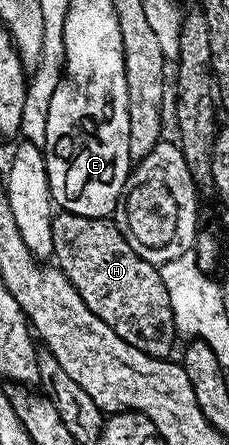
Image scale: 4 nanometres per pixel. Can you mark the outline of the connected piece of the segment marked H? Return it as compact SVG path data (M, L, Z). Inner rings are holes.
M58 211L53 216L53 255L56 267L60 268L61 273L75 286L79 298L123 342L143 350L143 354L165 358L170 355L169 351L173 348L173 336L175 329L173 326L173 311L171 302L167 294L167 286L163 286L163 278L159 271L158 265L147 262L131 250L129 241L124 231L113 225L114 221L109 218L100 216L80 216L70 212Z

